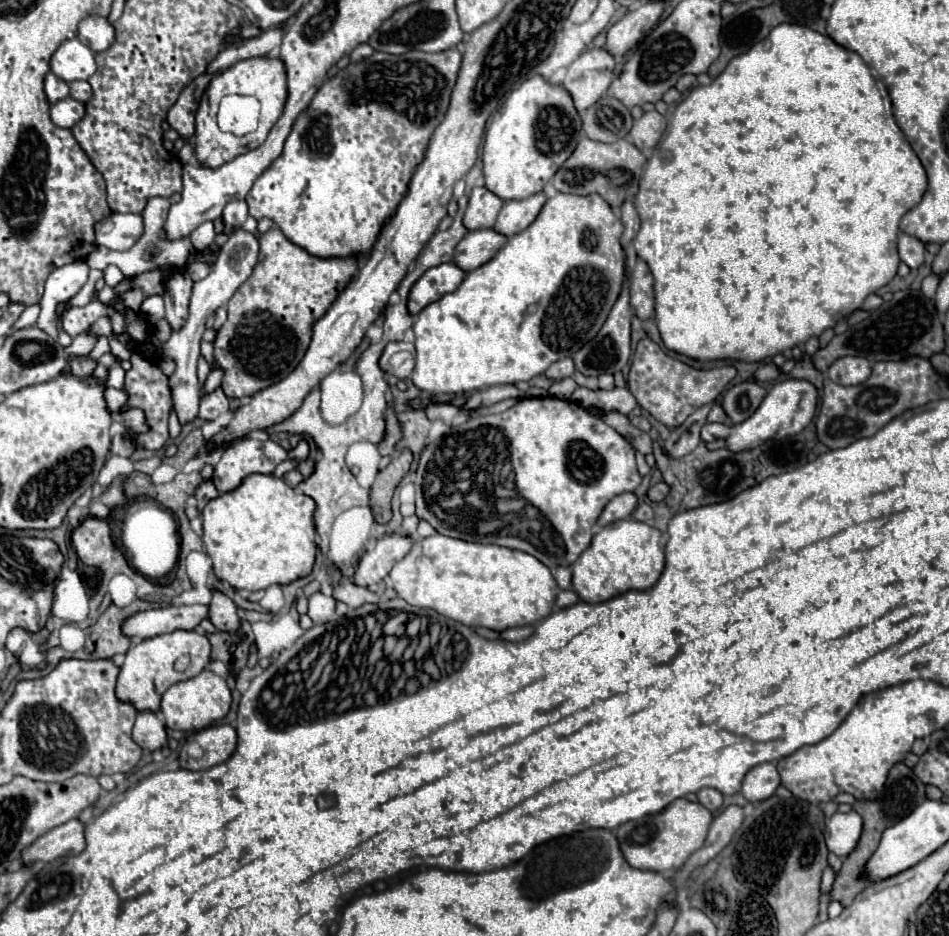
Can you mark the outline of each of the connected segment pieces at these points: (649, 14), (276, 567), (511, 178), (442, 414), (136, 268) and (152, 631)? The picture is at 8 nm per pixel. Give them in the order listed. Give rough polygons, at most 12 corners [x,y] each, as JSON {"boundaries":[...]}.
{"boundaries":[[[644,1],[608,29],[606,51],[624,57],[660,19],[664,3]],[[248,475],[202,511],[216,577],[310,575],[314,499]],[[540,75],[486,131],[486,189],[540,193],[574,151],[580,115]],[[452,403],[428,405],[428,419],[442,419],[452,425],[462,409]],[[150,199],[144,235],[130,251],[98,249],[88,267],[126,277],[160,265],[184,267],[194,247],[164,239],[170,201]],[[170,605],[136,613],[124,633],[148,639],[194,631],[208,605]]]}

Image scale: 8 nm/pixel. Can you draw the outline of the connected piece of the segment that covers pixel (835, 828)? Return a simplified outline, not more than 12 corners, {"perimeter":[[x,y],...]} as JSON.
{"perimeter":[[834,813],[824,831],[828,851],[838,857],[856,847],[862,817]]}

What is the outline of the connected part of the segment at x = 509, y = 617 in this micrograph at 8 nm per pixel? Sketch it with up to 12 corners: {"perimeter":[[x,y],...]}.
{"perimeter":[[440,533],[392,567],[396,593],[498,633],[546,619],[550,569]]}

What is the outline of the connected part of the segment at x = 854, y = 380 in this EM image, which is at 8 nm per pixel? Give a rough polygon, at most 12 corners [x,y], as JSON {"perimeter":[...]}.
{"perimeter":[[864,357],[836,359],[828,377],[858,385],[870,377]]}

